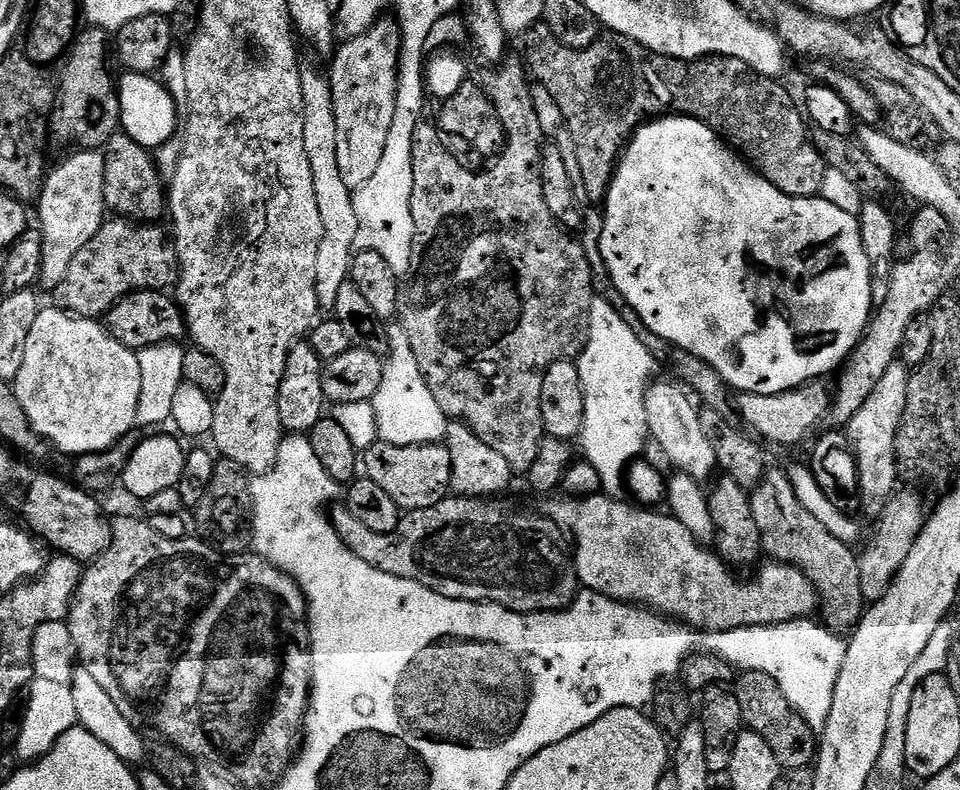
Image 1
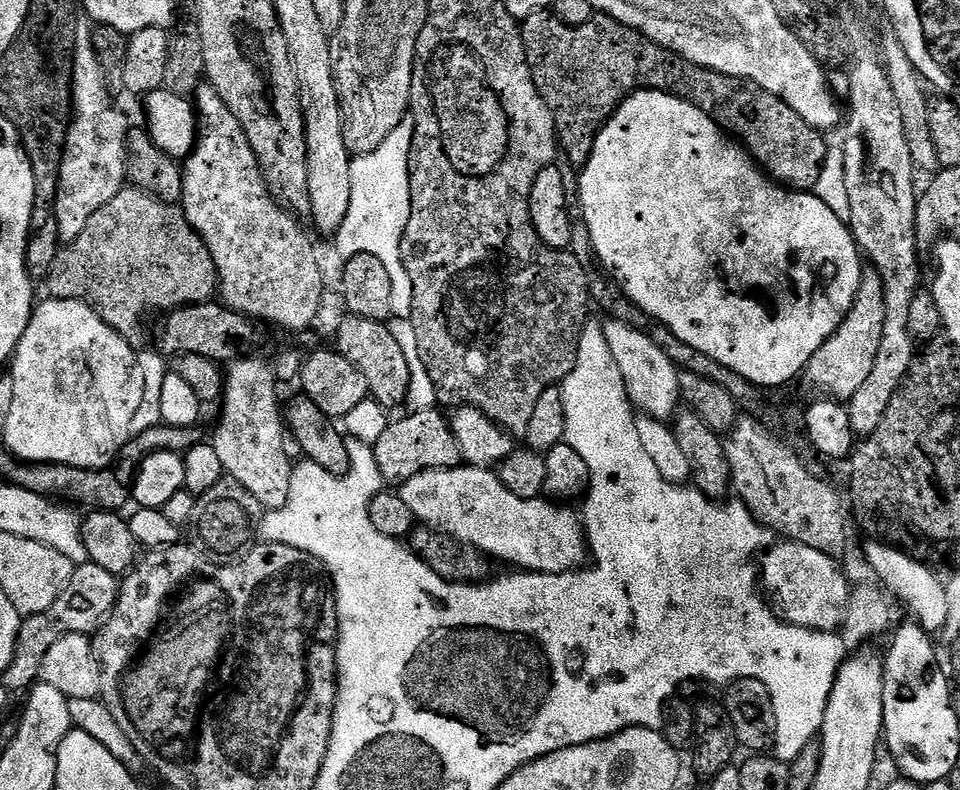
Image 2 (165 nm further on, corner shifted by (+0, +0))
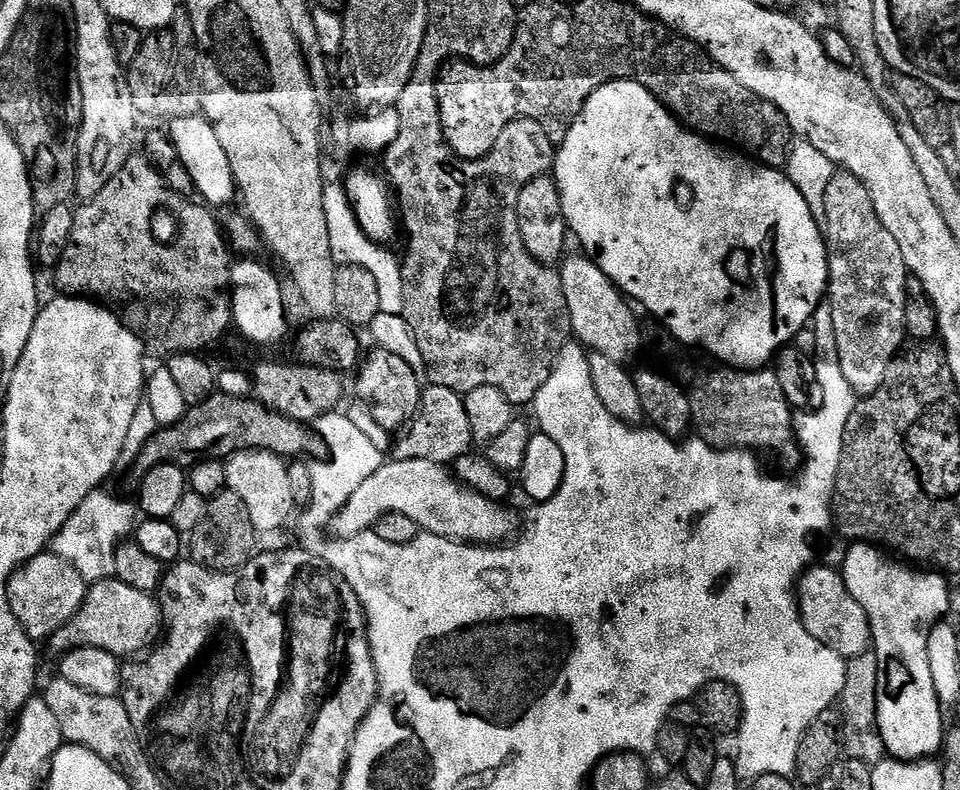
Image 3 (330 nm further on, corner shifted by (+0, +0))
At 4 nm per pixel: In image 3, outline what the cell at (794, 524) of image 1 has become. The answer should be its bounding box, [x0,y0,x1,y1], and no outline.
[691,366,794,454]

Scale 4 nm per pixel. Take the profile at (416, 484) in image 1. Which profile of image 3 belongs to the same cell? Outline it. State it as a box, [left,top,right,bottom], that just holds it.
[394,384,474,466]

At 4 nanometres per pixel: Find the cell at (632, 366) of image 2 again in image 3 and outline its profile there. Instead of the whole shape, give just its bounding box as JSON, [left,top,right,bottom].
[559,255,640,360]

